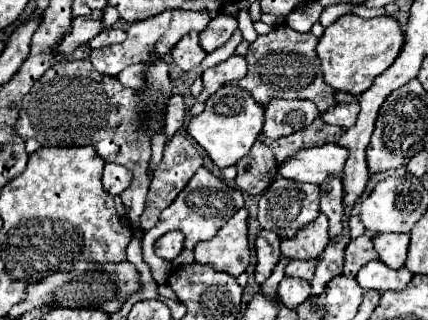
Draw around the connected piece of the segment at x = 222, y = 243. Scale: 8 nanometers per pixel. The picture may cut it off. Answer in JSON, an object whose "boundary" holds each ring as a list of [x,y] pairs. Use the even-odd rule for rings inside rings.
{"boundary":[[[241,208],[227,224],[219,230],[213,240],[199,242],[195,246],[195,262],[213,264],[217,270],[223,270],[231,276],[239,276],[249,266],[249,238],[247,238],[247,218],[249,212]]]}

